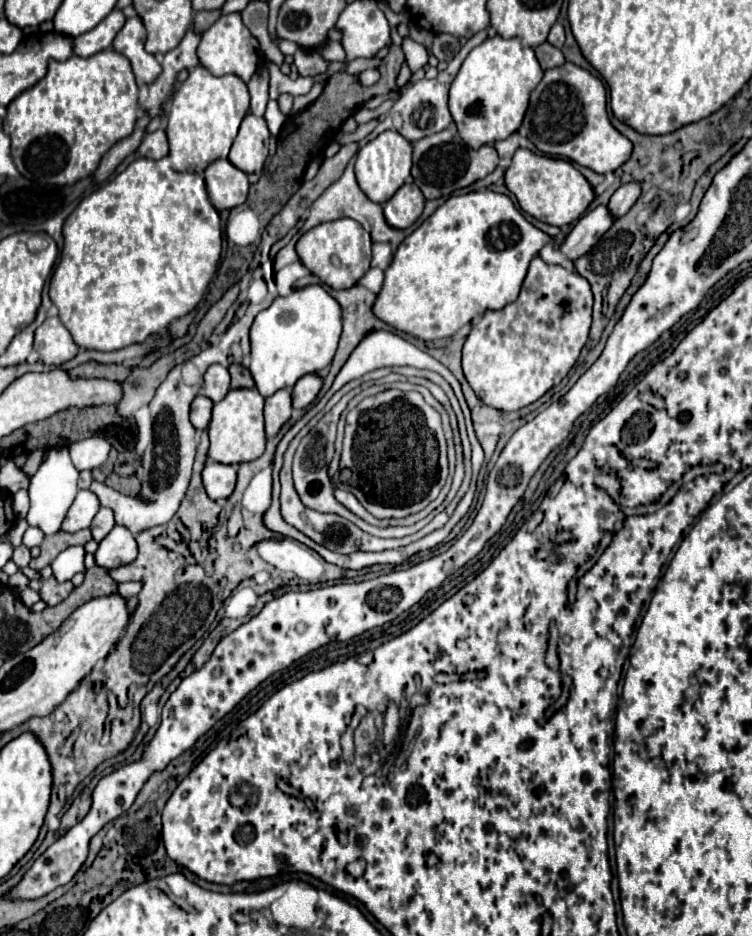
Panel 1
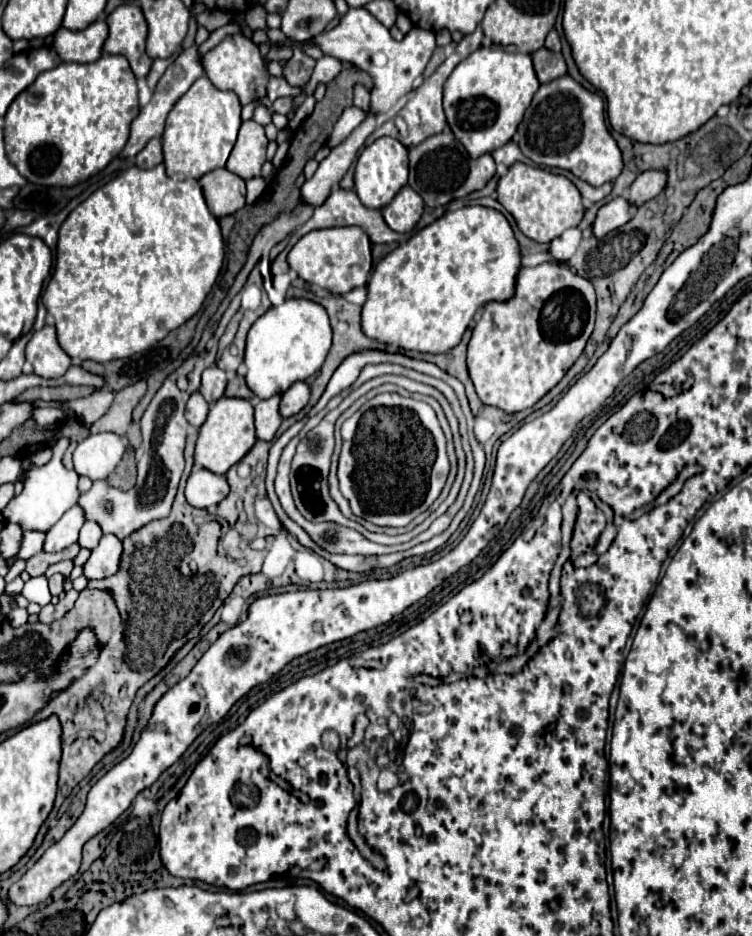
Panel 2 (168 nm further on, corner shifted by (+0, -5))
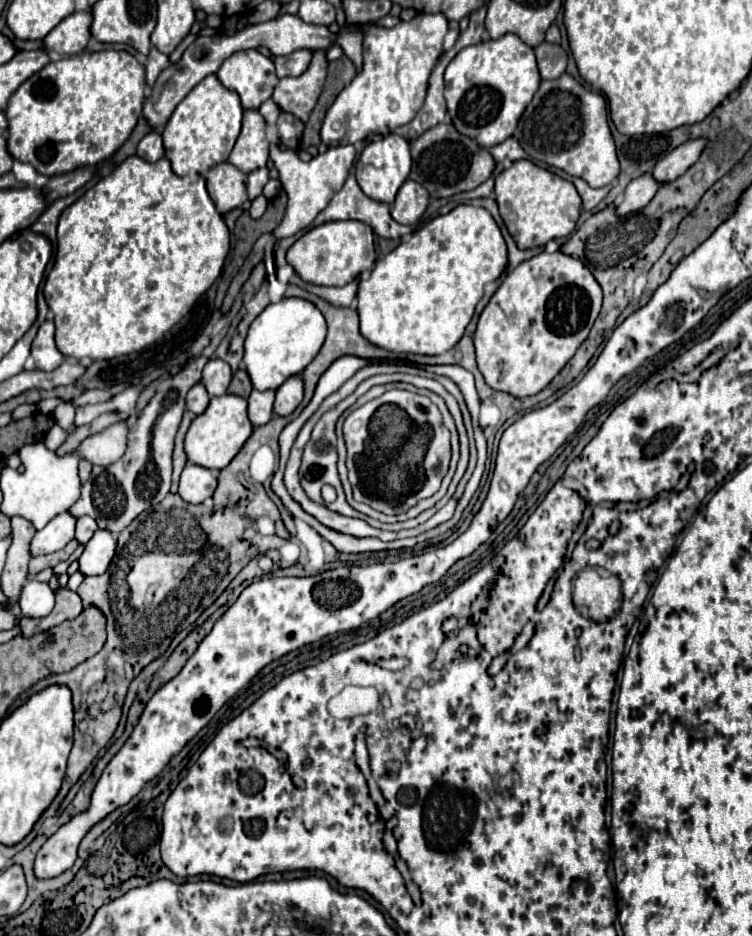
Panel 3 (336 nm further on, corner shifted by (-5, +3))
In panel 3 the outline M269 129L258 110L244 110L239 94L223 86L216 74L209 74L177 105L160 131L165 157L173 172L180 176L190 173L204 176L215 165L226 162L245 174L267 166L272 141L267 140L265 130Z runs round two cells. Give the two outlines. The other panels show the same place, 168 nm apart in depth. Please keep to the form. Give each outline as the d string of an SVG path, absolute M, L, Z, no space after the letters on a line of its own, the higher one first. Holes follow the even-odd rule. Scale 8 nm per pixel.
M209 74L195 85L177 105L175 111L160 129L165 146L165 157L173 172L180 176L194 173L204 176L215 165L228 162L242 129L244 107L235 91L230 91L219 81L216 74Z
M244 110L241 133L229 154L228 162L245 174L267 166L272 141L267 140L265 130L269 129L258 110Z

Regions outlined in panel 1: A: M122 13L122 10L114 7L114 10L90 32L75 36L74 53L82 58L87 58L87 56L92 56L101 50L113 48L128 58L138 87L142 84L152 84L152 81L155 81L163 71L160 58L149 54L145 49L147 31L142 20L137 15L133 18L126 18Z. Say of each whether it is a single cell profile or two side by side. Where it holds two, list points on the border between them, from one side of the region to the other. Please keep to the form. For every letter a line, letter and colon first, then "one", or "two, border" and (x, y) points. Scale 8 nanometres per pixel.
A: two, border (127, 18), (115, 34), (112, 40), (112, 47)

